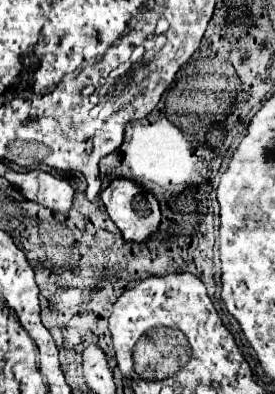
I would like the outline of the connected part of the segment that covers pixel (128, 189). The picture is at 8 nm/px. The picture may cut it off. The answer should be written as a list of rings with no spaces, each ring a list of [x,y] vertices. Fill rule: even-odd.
[[[125,178],[113,180],[113,182],[101,192],[101,200],[103,200],[103,206],[105,206],[107,214],[111,216],[111,220],[115,222],[115,226],[121,230],[125,242],[143,244],[143,242],[147,242],[147,240],[159,230],[159,224],[161,224],[159,202],[155,200],[153,194],[145,192],[145,190],[143,190],[141,186],[137,186],[135,182],[125,180]]]

